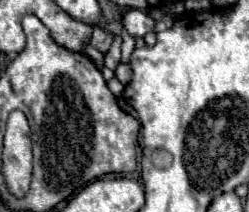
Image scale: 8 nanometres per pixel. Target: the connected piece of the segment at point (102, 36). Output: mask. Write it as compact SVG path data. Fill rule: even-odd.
M94 26L92 38L90 38L90 46L94 46L96 50L100 50L102 54L106 54L108 48L110 48L110 44L112 44L112 40L114 40L114 36L108 30L104 30L102 26Z

